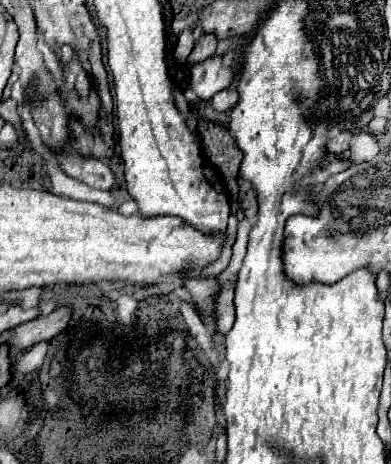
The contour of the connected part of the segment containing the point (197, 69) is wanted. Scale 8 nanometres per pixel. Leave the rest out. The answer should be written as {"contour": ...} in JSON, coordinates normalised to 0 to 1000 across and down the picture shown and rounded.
{"contour":[[[542,121],[517,134],[486,138],[486,159],[491,194],[517,216],[537,216],[552,198],[583,190],[598,172],[598,147],[573,142],[563,121]]]}

